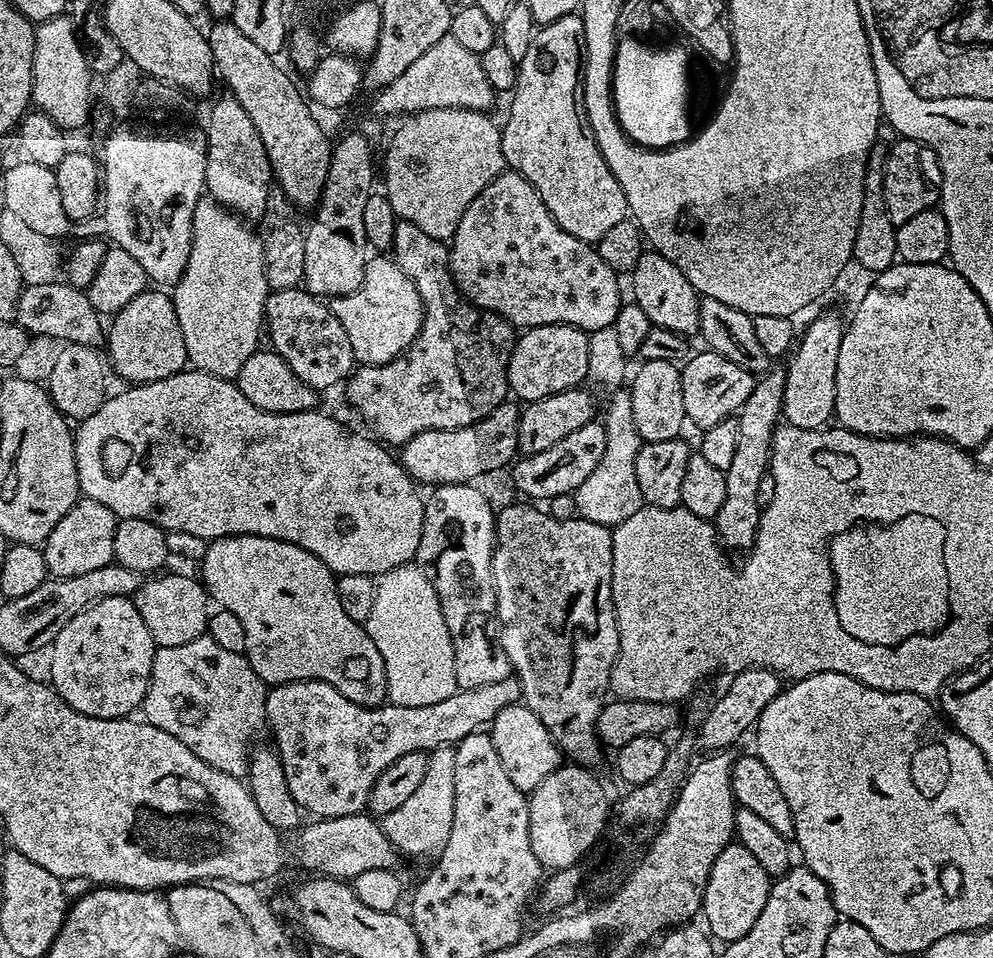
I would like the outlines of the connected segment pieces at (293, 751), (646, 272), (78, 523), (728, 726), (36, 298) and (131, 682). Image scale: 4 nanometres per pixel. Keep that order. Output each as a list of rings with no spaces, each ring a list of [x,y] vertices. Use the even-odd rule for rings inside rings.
[[[515,674],[502,678],[502,682],[490,682],[490,686],[461,688],[450,694],[450,698],[430,706],[398,706],[385,702],[379,708],[358,706],[358,702],[350,702],[350,698],[342,695],[336,687],[321,680],[295,680],[268,688],[266,724],[270,732],[272,728],[272,736],[276,739],[276,754],[282,762],[286,786],[290,786],[294,802],[298,802],[305,813],[313,812],[313,817],[329,820],[361,815],[367,809],[368,799],[382,770],[398,762],[402,754],[430,753],[435,748],[455,746],[471,732],[487,729],[498,710],[521,703],[523,699],[522,686]]]
[[[646,250],[638,258],[638,266],[630,273],[632,279],[631,299],[650,318],[653,326],[674,330],[678,335],[688,338],[691,332],[699,329],[699,304],[701,297],[696,288],[662,253]]]
[[[87,498],[77,500],[74,507],[50,530],[47,540],[42,545],[46,558],[49,577],[78,578],[78,574],[87,574],[89,570],[98,570],[102,566],[113,563],[114,530],[117,516],[109,508],[102,506],[102,502],[94,502]]]
[[[747,668],[741,672],[735,673],[731,677],[732,680],[724,688],[724,693],[717,698],[712,704],[712,709],[704,716],[704,721],[700,724],[700,740],[698,736],[698,744],[705,749],[705,753],[722,752],[731,749],[732,744],[736,744],[744,735],[751,733],[756,726],[757,718],[762,714],[762,710],[766,710],[766,706],[770,706],[770,702],[774,702],[776,695],[780,693],[782,680],[777,673],[770,671],[768,668]]]
[[[67,282],[21,287],[14,320],[33,337],[49,336],[59,342],[93,346],[102,340],[102,317],[94,310],[91,295]]]
[[[115,596],[102,599],[81,614],[76,614],[53,640],[49,651],[50,683],[59,696],[79,713],[107,720],[121,719],[131,715],[131,711],[143,703],[156,649],[153,636],[150,630],[146,629],[146,624],[131,597]]]

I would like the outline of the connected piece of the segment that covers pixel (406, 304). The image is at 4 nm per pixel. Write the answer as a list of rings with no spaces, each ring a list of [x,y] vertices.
[[[384,254],[369,259],[362,286],[349,296],[333,296],[330,307],[334,318],[342,322],[346,338],[350,338],[350,350],[357,365],[385,364],[401,356],[414,342],[424,321],[422,298],[418,286],[397,266],[395,259]]]

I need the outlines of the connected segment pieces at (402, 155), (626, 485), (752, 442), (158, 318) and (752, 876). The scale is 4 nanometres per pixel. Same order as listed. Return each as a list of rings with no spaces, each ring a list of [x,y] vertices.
[[[427,108],[425,112],[413,112],[403,121],[404,125],[392,136],[388,144],[388,153],[382,164],[383,191],[388,197],[390,206],[394,206],[394,214],[400,220],[418,226],[418,230],[430,234],[435,240],[451,241],[456,232],[462,214],[482,194],[488,183],[505,171],[501,129],[491,120],[491,115],[462,110],[461,108]]]
[[[616,390],[608,400],[608,409],[604,412],[602,423],[606,430],[606,451],[598,466],[578,486],[574,493],[576,512],[579,519],[598,522],[602,526],[613,529],[626,522],[630,514],[645,507],[642,490],[638,490],[638,477],[634,471],[634,462],[638,459],[638,450],[642,443],[638,430],[634,426],[634,406],[632,394],[628,390]]]
[[[769,367],[757,379],[750,398],[746,398],[746,402],[734,417],[738,422],[738,446],[734,449],[730,470],[724,472],[726,502],[722,502],[722,510],[718,510],[714,521],[720,543],[733,553],[734,551],[743,553],[751,548],[756,540],[762,511],[757,503],[758,482],[761,481],[763,475],[770,472],[772,439],[781,423],[784,410],[784,374],[783,367]]]
[[[146,290],[138,294],[138,298],[122,306],[122,310],[111,317],[109,324],[112,325],[106,328],[106,356],[111,371],[128,380],[124,382],[132,386],[149,384],[185,371],[188,364],[186,342],[182,338],[182,326],[178,326],[176,307],[167,291]]]
[[[739,842],[728,844],[726,850],[714,858],[706,882],[702,917],[707,931],[717,941],[731,942],[742,938],[742,934],[746,934],[746,930],[758,922],[758,914],[762,914],[762,906],[766,906],[766,898],[771,889],[772,880],[766,870],[762,870],[762,862],[758,862],[758,858],[754,858],[754,854],[750,854],[750,850],[746,850],[746,846]]]

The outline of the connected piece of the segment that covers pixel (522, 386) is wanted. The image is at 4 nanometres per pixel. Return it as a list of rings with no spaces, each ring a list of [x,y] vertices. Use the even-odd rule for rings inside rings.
[[[551,324],[550,326],[538,326],[521,331],[516,338],[514,354],[510,354],[510,366],[508,367],[508,391],[517,401],[531,402],[550,398],[550,394],[565,392],[571,388],[581,387],[587,381],[586,354],[588,353],[589,333],[581,328],[566,326],[565,324]]]

